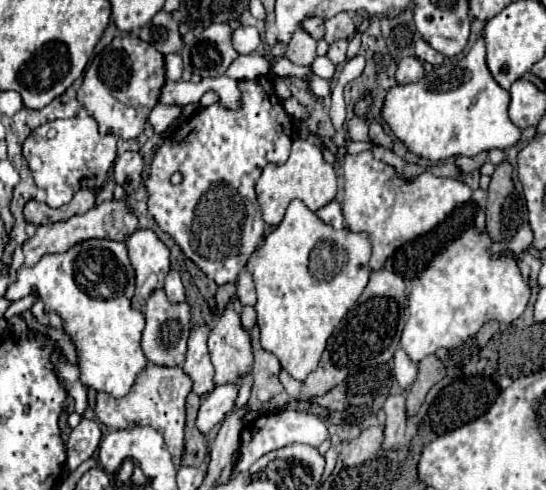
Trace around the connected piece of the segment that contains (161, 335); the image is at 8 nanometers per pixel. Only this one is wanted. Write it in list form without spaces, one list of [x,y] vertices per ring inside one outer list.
[[[156,289],[144,305],[144,315],[146,315],[146,327],[142,333],[142,349],[148,357],[148,361],[154,365],[164,365],[164,367],[184,365],[186,343],[188,343],[188,335],[192,329],[192,307],[190,307],[190,303],[188,301],[172,303],[166,297],[164,289]]]

